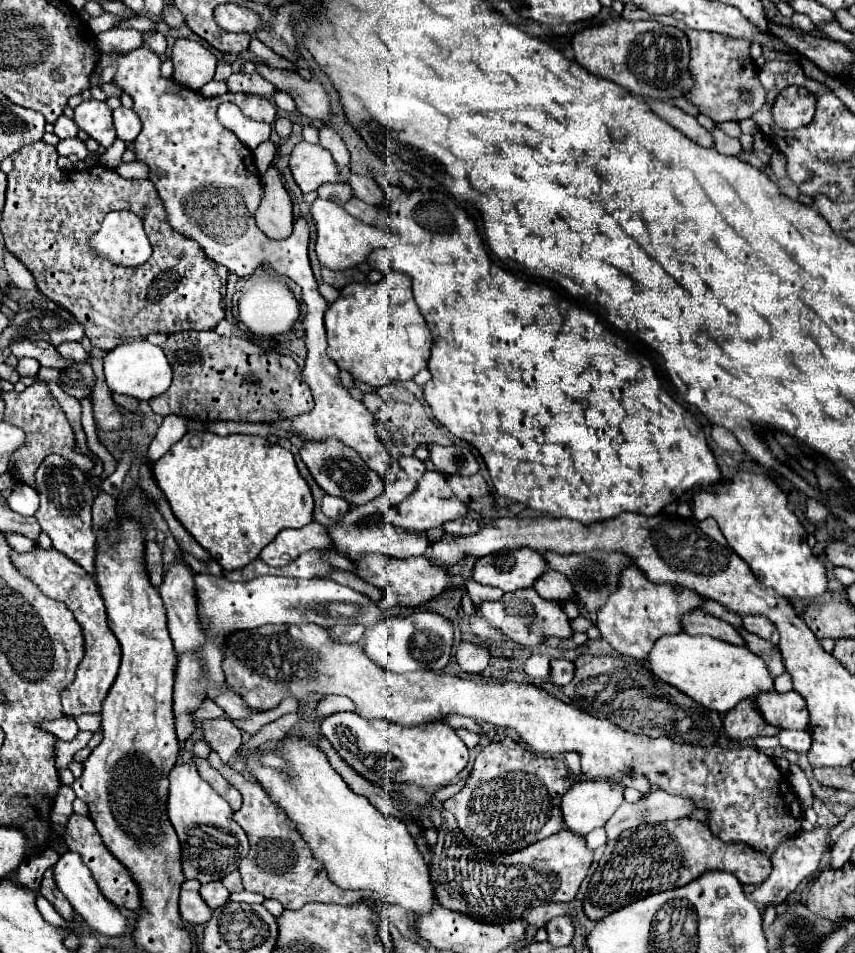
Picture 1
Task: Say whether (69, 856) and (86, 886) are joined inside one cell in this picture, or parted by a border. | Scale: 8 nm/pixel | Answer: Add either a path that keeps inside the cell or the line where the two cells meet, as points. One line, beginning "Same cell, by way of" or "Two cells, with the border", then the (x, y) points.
Same cell, by way of (79, 871)

